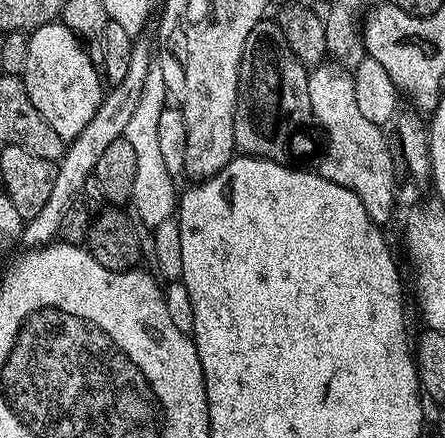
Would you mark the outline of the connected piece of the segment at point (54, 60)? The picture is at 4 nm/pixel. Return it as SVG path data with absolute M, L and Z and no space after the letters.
M60 21L36 27L28 32L28 37L27 69L23 78L31 105L43 113L43 121L47 121L61 139L79 137L91 117L95 117L103 94L103 79L93 64L92 54L76 33Z

